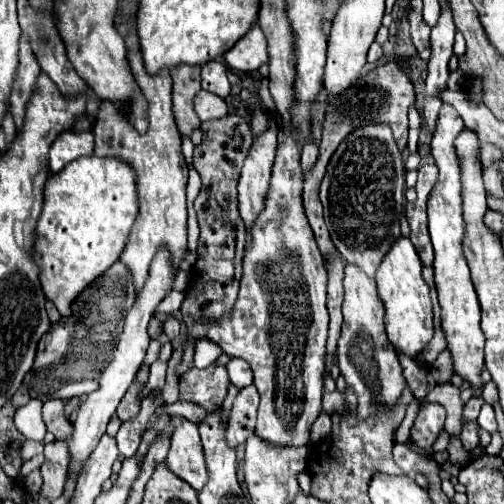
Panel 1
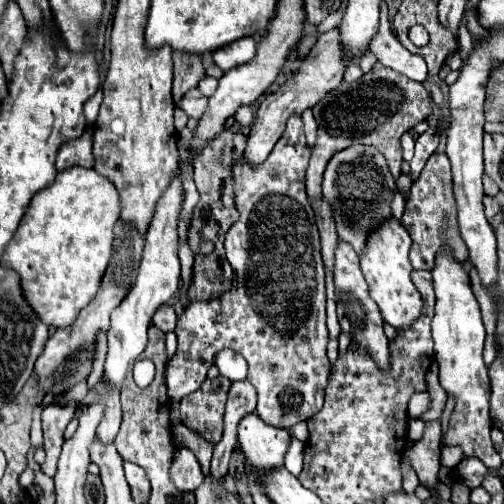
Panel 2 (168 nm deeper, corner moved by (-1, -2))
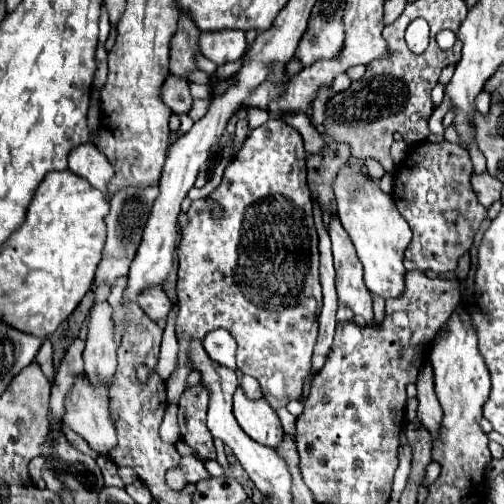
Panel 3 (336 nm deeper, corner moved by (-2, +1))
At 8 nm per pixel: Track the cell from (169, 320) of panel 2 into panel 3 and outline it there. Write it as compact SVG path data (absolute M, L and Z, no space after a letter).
M155 285L151 289L147 289L147 293L141 293L137 303L153 321L167 317L169 309L171 309L171 301L165 295L165 291L161 287L155 287Z

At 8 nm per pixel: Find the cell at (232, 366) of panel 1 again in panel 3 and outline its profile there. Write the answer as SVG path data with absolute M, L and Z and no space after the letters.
M213 329L213 333L207 333L207 337L203 339L203 347L213 361L229 369L235 369L237 345L235 345L235 339L225 329Z

